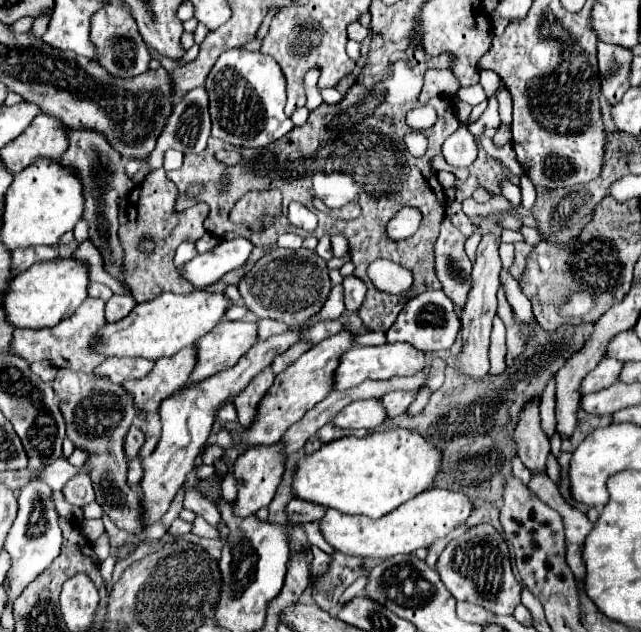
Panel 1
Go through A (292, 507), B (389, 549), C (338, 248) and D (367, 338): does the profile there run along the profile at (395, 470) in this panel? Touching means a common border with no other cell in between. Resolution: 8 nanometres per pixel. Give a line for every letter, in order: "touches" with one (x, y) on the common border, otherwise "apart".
A: touches (310, 502)
B: touches (383, 514)
C: apart
D: apart

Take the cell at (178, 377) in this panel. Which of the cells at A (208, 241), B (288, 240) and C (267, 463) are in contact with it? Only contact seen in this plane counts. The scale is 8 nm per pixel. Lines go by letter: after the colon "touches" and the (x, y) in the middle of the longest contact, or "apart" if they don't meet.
A: apart
B: apart
C: apart

